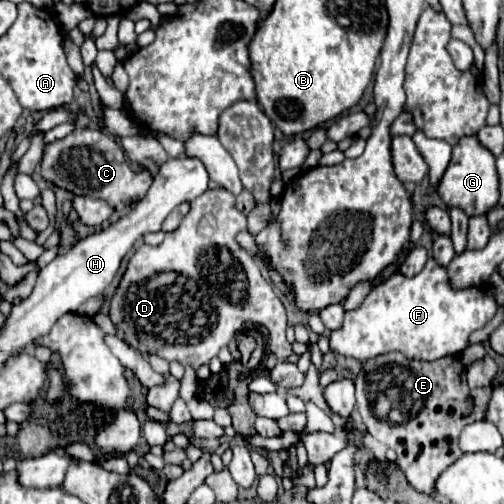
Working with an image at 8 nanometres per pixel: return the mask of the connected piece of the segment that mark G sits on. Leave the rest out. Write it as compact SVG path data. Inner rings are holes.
M462 136L458 144L452 148L452 160L438 184L438 194L448 208L458 206L468 216L486 214L490 208L498 204L498 174L496 174L496 158L494 154L480 144L478 136Z

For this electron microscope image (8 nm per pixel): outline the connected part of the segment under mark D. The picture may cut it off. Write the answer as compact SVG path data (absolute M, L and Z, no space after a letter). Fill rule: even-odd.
M226 188L206 190L202 196L198 196L198 198L190 204L192 208L190 208L188 216L182 220L182 224L180 224L174 232L168 232L168 234L166 234L166 238L164 238L164 242L162 242L160 246L142 244L142 246L136 250L136 254L130 258L128 270L126 270L126 274L122 276L122 282L120 282L116 294L114 294L112 302L110 302L110 318L112 318L112 322L114 322L116 330L118 330L118 338L122 338L124 342L128 342L130 346L134 346L136 350L140 350L140 352L144 352L144 354L158 354L158 356L166 358L168 362L178 360L178 362L184 364L184 366L190 364L192 368L198 368L198 366L202 366L202 364L208 364L208 362L218 354L218 350L220 350L222 346L228 346L228 342L232 340L232 336L234 336L246 322L258 322L260 326L266 326L266 328L268 328L268 332L270 332L270 352L272 352L278 360L286 360L286 358L292 354L292 346L290 346L290 342L286 340L286 322L288 322L288 318L286 318L286 308L284 308L284 304L280 302L280 298L274 294L274 288L264 280L264 276L262 276L258 264L254 262L254 258L236 242L236 234L242 232L242 230L246 230L246 216L236 208L236 202L234 202L234 200L236 200L234 194L232 194L232 192L226 192ZM162 272L176 272L176 274L186 276L186 278L152 278L152 276L162 274Z

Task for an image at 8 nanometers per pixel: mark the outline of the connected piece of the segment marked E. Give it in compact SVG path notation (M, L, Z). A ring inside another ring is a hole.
M390 352L376 356L374 360L368 360L362 368L362 372L356 378L356 412L360 414L366 430L388 448L396 450L396 462L400 470L406 474L408 482L422 494L434 496L434 484L438 476L454 464L462 456L462 450L458 446L458 436L464 426L484 420L486 408L490 404L492 388L478 388L470 390L466 384L466 368L458 356L444 356L442 360L436 360L432 364L408 360L400 352ZM384 406L390 406L386 412Z

